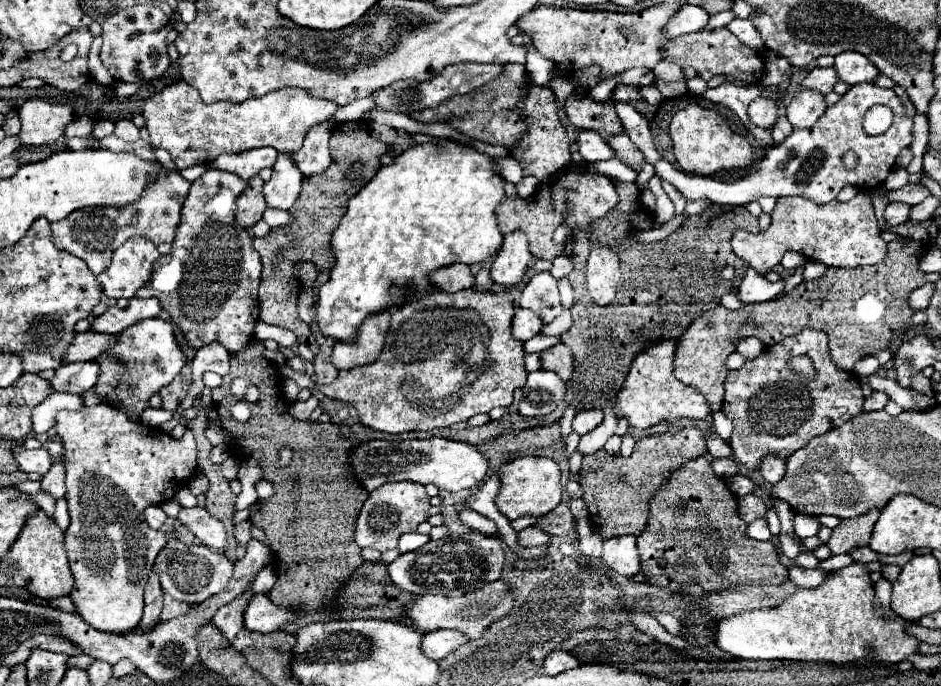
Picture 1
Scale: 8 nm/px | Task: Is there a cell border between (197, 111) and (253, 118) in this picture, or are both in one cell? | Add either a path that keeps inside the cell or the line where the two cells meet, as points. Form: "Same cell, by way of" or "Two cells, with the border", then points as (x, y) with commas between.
Same cell, by way of (225, 116)

